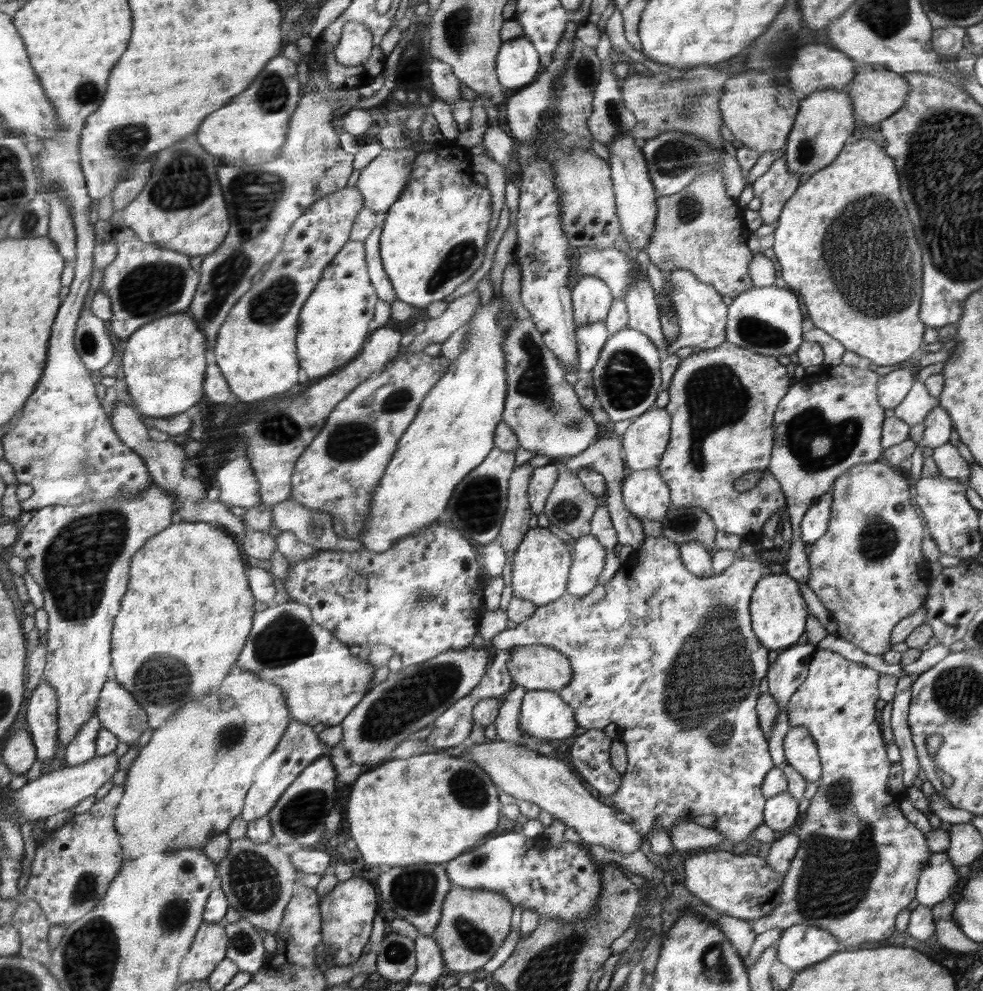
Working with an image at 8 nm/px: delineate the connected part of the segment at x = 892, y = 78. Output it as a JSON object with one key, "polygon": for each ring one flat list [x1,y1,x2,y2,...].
{"polygon":[[877,68,856,75,847,89,853,100,853,109,862,122,876,124,903,108,911,86,900,74]]}

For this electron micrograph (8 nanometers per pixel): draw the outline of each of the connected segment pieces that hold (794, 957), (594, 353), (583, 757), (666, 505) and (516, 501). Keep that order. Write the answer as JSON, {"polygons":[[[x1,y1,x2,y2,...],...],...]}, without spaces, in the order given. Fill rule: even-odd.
{"polygons":[[[808,925,785,928,775,944,777,960,795,974,841,950,840,942,829,930]],[[604,321,582,325,576,330,579,341,579,366,578,370,590,372,599,360,603,346,610,339,610,334]],[[592,729,578,736,568,753,574,768,584,777,584,780,591,784,604,796,611,796,620,786,622,774,615,771,611,764,610,746,612,739,604,733,603,729]],[[657,468,632,471,622,484,622,502,640,522,660,521,671,508,671,492]],[[524,463,515,467,510,475,507,510,498,532,498,542,504,550,505,560,514,560,514,554,529,532,529,521,532,518,528,484,533,476,533,467]]]}

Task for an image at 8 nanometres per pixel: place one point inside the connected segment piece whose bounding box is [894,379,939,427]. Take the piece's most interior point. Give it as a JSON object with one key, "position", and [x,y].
{"position":[918,402]}

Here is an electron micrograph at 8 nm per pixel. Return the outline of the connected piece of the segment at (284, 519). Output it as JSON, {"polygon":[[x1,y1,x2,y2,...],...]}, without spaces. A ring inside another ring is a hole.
{"polygon":[[292,502,272,505,274,531,293,532,304,544,322,551,356,552,364,550,362,540,344,538,334,532,330,514,308,510,302,504]]}

